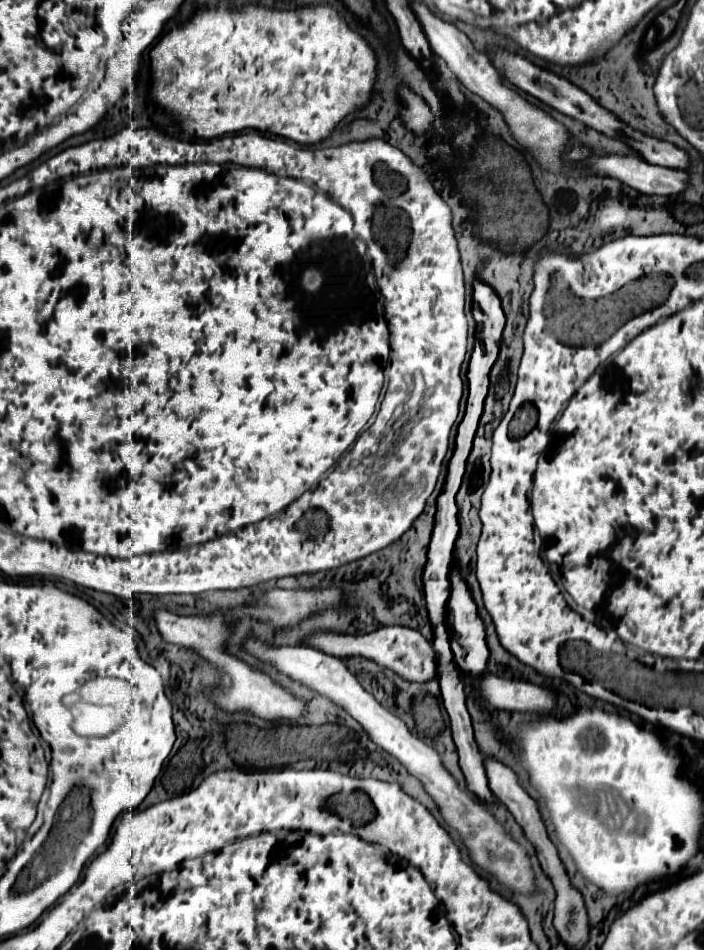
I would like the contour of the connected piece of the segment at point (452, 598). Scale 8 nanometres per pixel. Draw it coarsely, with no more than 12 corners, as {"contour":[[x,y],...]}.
{"contour":[[453,560],[445,622],[453,660],[485,674],[485,626]]}

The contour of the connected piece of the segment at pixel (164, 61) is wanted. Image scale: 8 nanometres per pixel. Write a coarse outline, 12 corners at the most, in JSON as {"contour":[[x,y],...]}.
{"contour":[[329,6],[199,10],[151,50],[181,128],[315,144],[375,54]]}

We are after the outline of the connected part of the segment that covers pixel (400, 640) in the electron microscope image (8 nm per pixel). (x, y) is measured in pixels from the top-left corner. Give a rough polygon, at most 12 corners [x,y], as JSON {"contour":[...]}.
{"contour":[[385,626],[363,636],[321,632],[309,646],[365,656],[407,682],[437,678],[433,644]]}

